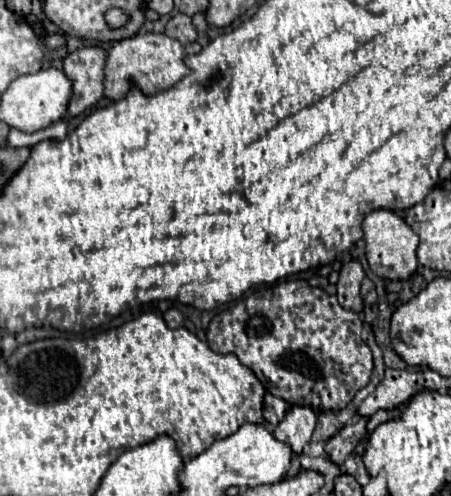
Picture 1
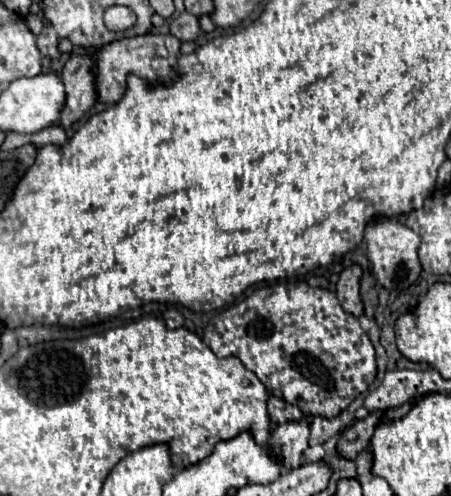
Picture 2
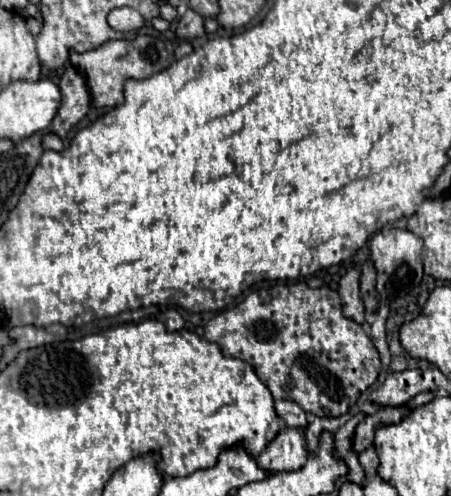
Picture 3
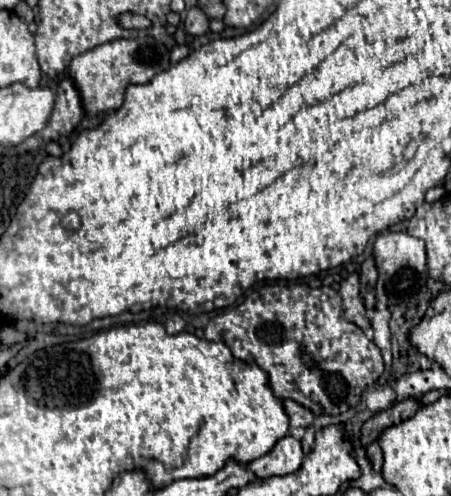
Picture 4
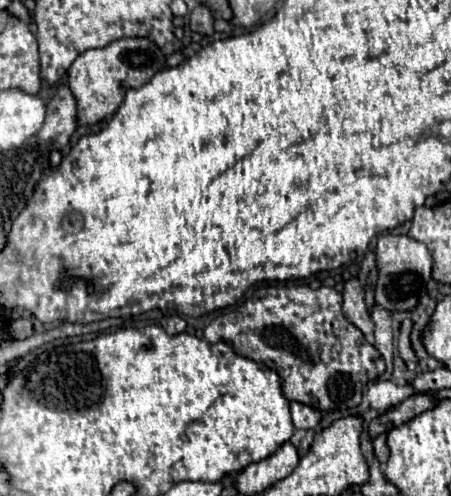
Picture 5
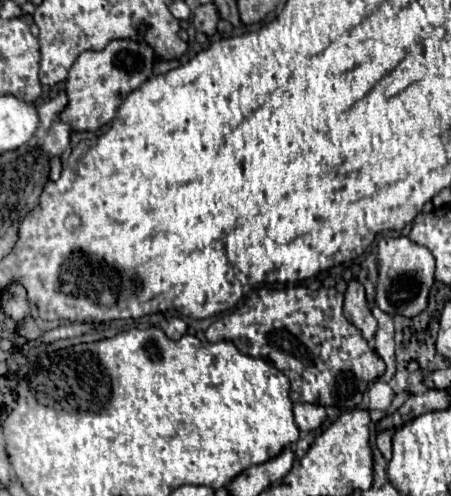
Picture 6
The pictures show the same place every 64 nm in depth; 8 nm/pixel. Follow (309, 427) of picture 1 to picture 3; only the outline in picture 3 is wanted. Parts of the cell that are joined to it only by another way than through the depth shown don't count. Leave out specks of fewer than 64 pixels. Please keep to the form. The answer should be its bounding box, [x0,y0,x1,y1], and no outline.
[258,428,308,472]

